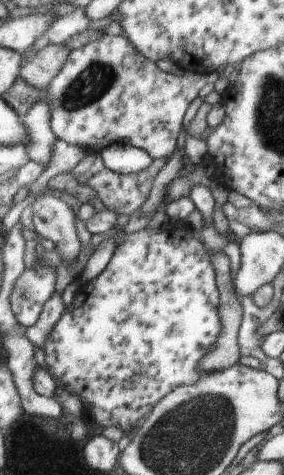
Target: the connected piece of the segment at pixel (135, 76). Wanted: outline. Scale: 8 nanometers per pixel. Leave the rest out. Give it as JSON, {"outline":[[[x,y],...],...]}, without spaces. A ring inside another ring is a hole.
{"outline":[[[105,34],[69,54],[65,65],[45,90],[52,111],[51,127],[59,140],[99,153],[114,143],[134,145],[147,151],[153,160],[167,159],[177,148],[183,117],[191,101],[207,83],[215,83],[221,73],[187,70],[183,75],[163,72],[156,62],[145,57],[127,36]]]}

